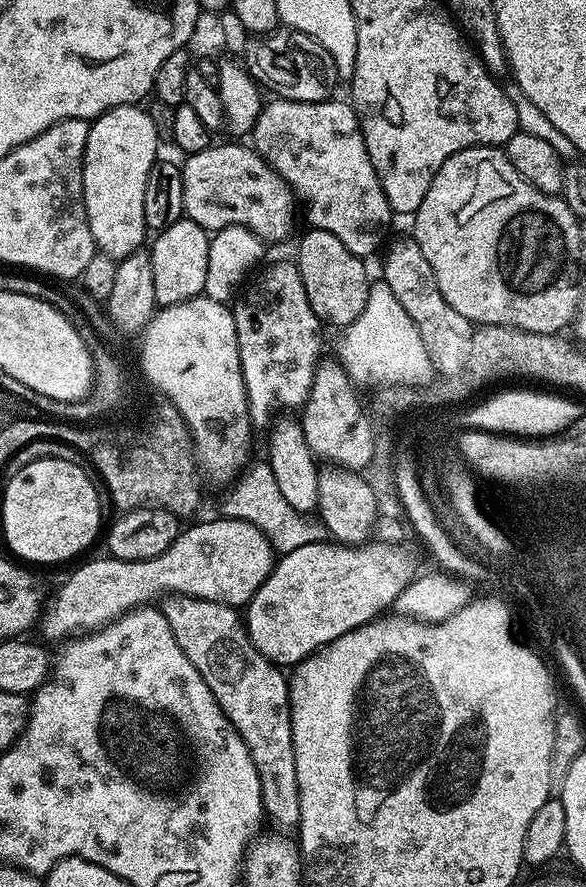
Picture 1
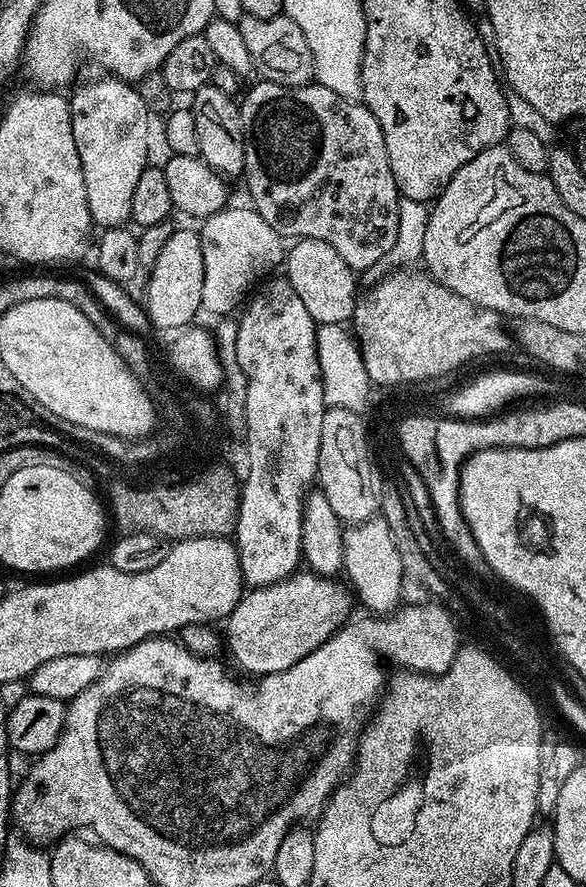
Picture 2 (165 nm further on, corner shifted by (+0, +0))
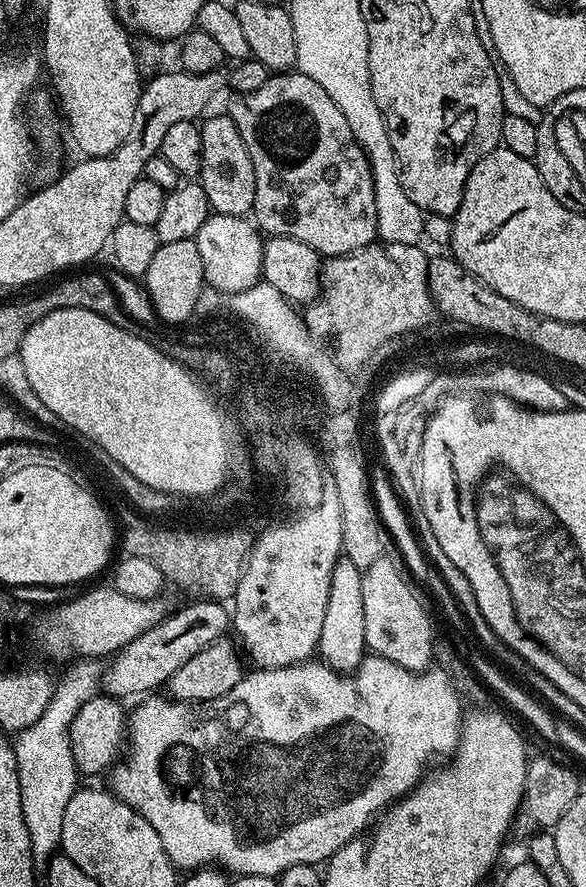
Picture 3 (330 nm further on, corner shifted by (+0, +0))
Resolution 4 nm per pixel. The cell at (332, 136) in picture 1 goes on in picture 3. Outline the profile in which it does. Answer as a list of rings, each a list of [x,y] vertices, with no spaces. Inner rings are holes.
[[[299,70],[272,74],[269,75],[265,84],[258,86],[258,90],[236,94],[231,98],[233,100],[229,102],[228,108],[226,108],[227,115],[231,116],[234,126],[238,126],[238,134],[242,134],[242,142],[246,142],[250,162],[254,162],[256,193],[254,194],[252,212],[254,213],[254,223],[261,233],[268,236],[285,236],[286,238],[294,238],[298,242],[306,242],[306,246],[310,246],[324,258],[345,256],[351,252],[357,252],[360,248],[364,248],[377,239],[374,178],[370,170],[370,162],[360,145],[356,143],[354,134],[350,130],[350,122],[346,122],[346,114],[342,114],[342,110],[338,110],[338,106],[334,106],[334,98],[330,98],[330,94],[326,94],[326,90],[322,90],[322,86],[318,86],[318,82],[314,82],[314,78],[302,74]]]

